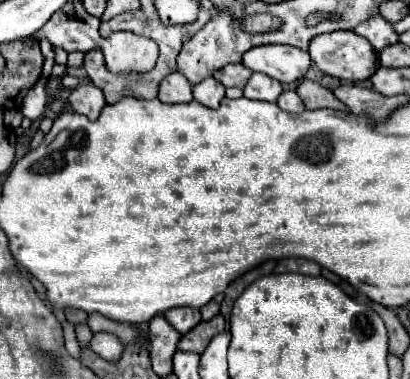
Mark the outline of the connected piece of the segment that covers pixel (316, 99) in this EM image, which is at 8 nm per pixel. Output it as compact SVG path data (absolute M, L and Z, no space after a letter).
M301 79L299 87L297 87L297 95L303 99L307 109L329 107L329 109L337 109L337 111L347 111L347 107L341 101L337 101L329 89L325 89L323 85L319 85L315 81L309 81L309 79Z

